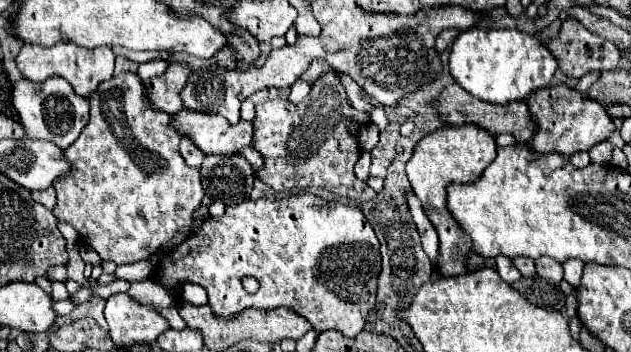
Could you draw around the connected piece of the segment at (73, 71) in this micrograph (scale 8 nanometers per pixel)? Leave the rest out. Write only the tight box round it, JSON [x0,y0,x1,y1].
[17,43,115,97]

